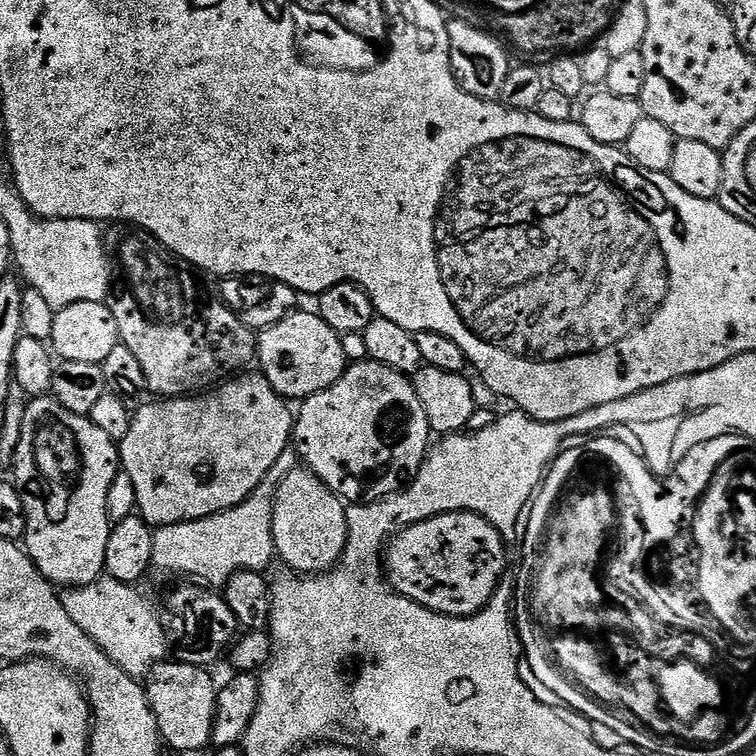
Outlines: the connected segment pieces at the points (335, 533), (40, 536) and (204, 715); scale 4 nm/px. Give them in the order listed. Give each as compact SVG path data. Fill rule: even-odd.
M297 466L293 472L288 472L286 478L282 478L282 482L276 488L276 497L272 500L272 533L274 534L274 546L276 547L276 556L279 559L284 559L290 567L293 568L293 573L296 574L319 574L328 571L329 568L335 568L339 564L340 559L344 557L344 547L348 541L348 508L345 501L340 497L335 496L328 487L316 477L309 468Z
M45 394L27 401L25 417L22 419L21 440L18 442L15 452L14 467L15 466L16 476L14 475L14 483L16 489L20 492L22 506L26 512L26 530L24 531L22 547L34 562L34 566L53 586L60 590L85 588L88 584L92 584L96 580L101 579L101 577L105 575L106 542L112 533L112 524L109 521L108 507L106 506L106 494L110 494L110 482L114 482L116 473L121 471L122 468L117 441L112 440L110 434L104 433L98 426L94 426L94 422L88 416L79 416L70 410L66 410L66 406L59 404L51 395Z
M183 662L156 664L146 677L148 701L163 743L176 752L200 752L212 742L214 710L218 684L212 681L208 668L199 668Z

